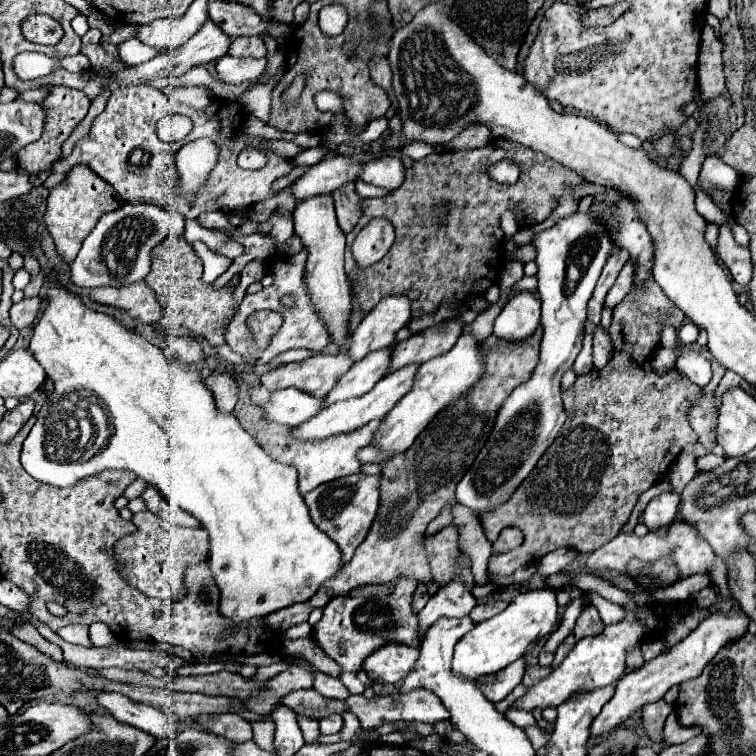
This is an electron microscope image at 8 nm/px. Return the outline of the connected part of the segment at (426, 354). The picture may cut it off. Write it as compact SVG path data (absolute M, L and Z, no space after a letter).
M450 319L432 329L424 329L422 333L412 335L406 341L396 343L392 349L388 373L396 371L400 367L406 367L410 363L420 365L432 357L448 353L456 345L458 337L462 335L462 327L464 327L464 323Z

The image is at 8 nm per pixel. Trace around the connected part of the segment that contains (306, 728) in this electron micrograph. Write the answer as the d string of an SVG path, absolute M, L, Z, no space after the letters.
M298 715L296 717L302 733L304 733L304 741L308 743L316 743L320 731L318 731L318 719L316 717L306 717L306 715Z

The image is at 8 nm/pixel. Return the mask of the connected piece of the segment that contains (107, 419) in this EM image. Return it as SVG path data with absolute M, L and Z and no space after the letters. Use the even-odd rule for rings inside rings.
M52 279L52 283L50 283L48 307L46 307L44 315L40 317L40 321L34 329L34 337L30 341L30 351L40 361L44 371L54 379L56 385L54 385L54 391L48 395L48 401L44 401L36 423L34 423L30 435L24 441L24 447L22 447L24 469L34 479L38 479L42 483L48 483L48 485L56 485L56 487L70 487L70 485L78 483L80 479L96 475L104 469L128 469L128 471L134 471L140 479L144 479L152 487L156 487L166 497L166 501L170 501L170 503L182 507L184 511L188 511L190 515L194 515L200 521L200 525L208 531L208 559L206 561L208 561L212 577L214 577L214 581L220 589L220 611L224 613L224 617L228 617L236 623L242 623L242 621L254 619L258 615L268 615L268 613L284 609L288 605L308 601L328 577L334 577L336 573L340 573L342 563L340 563L338 545L312 523L312 519L308 515L308 507L306 507L302 495L298 493L298 473L296 473L296 469L274 461L264 449L260 449L260 445L254 441L254 437L240 427L238 419L232 413L226 415L226 413L220 413L216 409L214 397L208 389L204 389L202 375L200 375L198 369L186 367L182 363L168 361L160 347L148 343L140 335L134 335L130 329L122 327L116 319L86 309L84 303L80 301L80 297L66 291L64 287L60 287L56 279ZM68 417L74 417L80 423L80 429L84 429L84 433L74 443L64 445L64 441L68 437L68 427L66 427Z

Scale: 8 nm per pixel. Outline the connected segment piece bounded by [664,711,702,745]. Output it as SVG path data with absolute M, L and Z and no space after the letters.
M676 711L670 713L670 717L666 719L666 727L664 727L664 737L670 743L684 743L696 735L700 735L702 729L700 727L686 727L686 725L680 725L680 719L676 719Z

